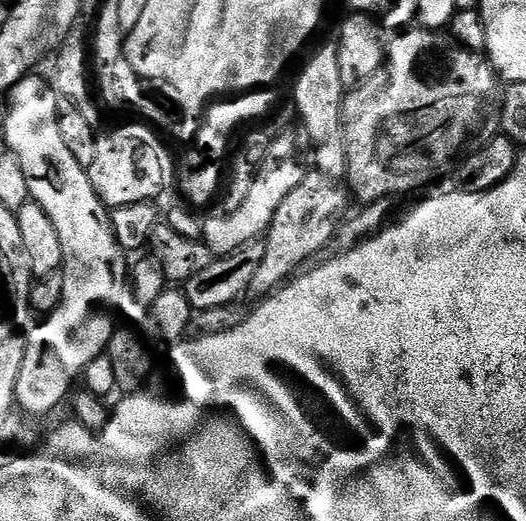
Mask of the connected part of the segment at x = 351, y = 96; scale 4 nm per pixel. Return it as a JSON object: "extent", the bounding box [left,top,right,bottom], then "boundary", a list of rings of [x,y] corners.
{"extent":[342,26,500,205],"boundary":[[[414,26],[395,36],[398,37],[394,41],[389,41],[382,68],[376,70],[372,78],[351,87],[342,102],[342,140],[346,143],[348,188],[353,199],[362,200],[358,202],[363,205],[398,198],[401,192],[432,183],[437,176],[446,171],[447,175],[457,165],[475,143],[477,132],[479,145],[487,144],[500,132],[500,77],[483,53],[463,48],[442,30]]]}

